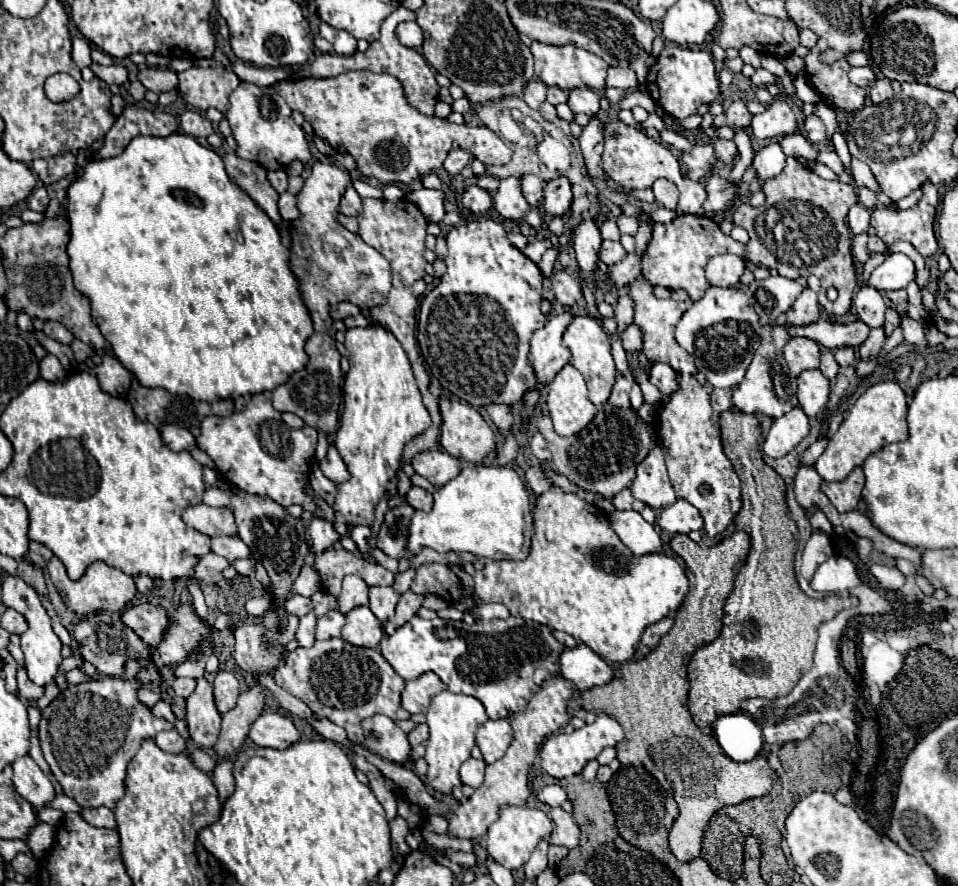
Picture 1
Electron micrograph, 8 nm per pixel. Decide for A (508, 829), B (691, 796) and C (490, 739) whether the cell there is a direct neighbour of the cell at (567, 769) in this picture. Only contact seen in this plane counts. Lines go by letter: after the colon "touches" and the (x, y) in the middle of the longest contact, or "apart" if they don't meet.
A: apart
B: touches (618, 724)
C: apart

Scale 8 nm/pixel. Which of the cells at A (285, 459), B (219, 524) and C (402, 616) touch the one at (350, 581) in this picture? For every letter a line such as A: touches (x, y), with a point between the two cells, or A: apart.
A: apart
B: apart
C: apart

